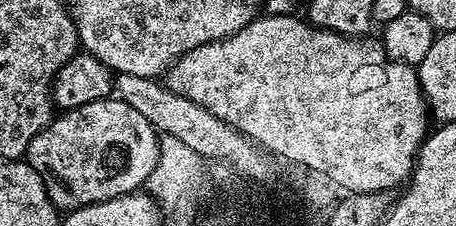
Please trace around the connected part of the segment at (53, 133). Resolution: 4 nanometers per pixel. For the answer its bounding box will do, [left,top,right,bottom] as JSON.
[26,98,160,210]

